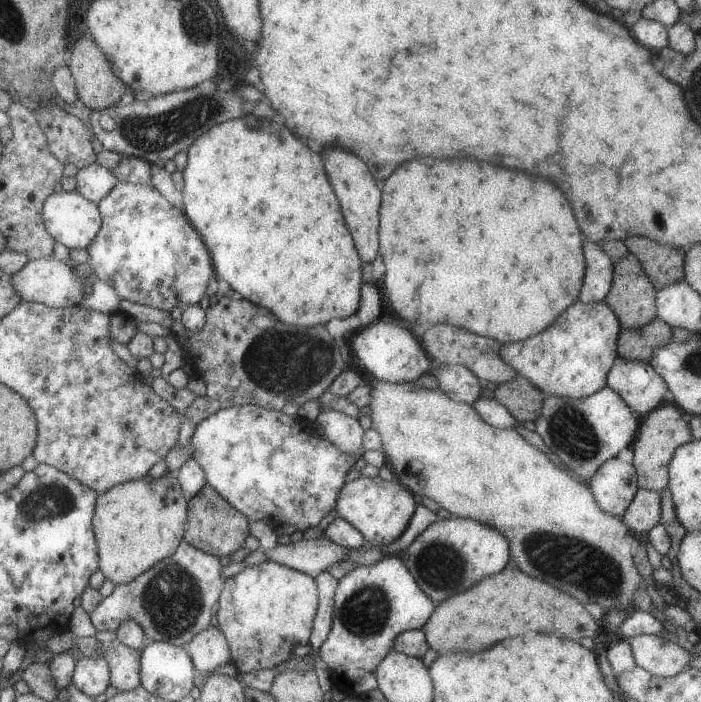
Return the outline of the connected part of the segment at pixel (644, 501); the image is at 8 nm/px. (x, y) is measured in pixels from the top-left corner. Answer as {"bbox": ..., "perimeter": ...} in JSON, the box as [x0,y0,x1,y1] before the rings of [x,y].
{"bbox":[622,488,661,535],"perimeter":[[[640,488],[622,518],[636,535],[641,535],[661,523],[661,512],[660,492]]]}

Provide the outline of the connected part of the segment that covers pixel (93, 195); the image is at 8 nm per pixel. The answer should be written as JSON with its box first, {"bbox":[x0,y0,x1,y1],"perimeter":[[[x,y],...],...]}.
{"bbox":[75,162,119,204],"perimeter":[[[98,162],[78,169],[75,178],[77,191],[94,204],[98,204],[119,183],[109,168]]]}

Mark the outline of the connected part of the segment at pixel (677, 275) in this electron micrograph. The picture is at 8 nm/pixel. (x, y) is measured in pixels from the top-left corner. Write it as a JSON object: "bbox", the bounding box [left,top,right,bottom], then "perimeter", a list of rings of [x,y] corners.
{"bbox":[624,237,685,292],"perimeter":[[[628,237],[624,244],[626,244],[630,254],[636,256],[641,262],[642,268],[649,276],[657,292],[669,284],[685,280],[685,252],[683,250],[661,245],[644,237]]]}

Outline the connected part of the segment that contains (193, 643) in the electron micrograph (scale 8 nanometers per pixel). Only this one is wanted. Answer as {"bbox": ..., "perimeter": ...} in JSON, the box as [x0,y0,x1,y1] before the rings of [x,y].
{"bbox":[186,626,232,678],"perimeter":[[[210,626],[198,633],[186,646],[198,675],[208,678],[214,675],[219,666],[232,665],[231,650],[224,633],[217,627]]]}

